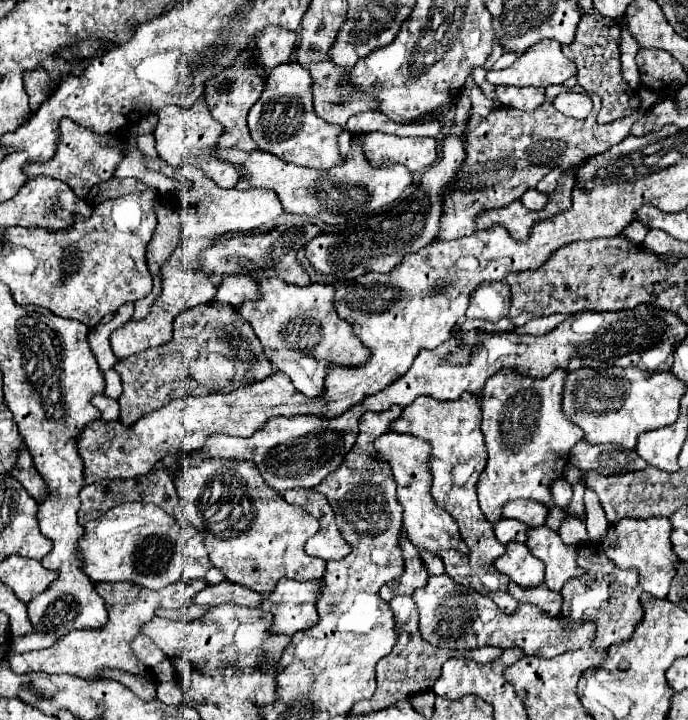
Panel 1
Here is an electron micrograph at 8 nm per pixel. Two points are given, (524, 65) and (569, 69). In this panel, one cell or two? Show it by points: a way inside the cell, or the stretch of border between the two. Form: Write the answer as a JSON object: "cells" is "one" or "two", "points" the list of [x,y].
{"cells":"one","points":[[546,71]]}

